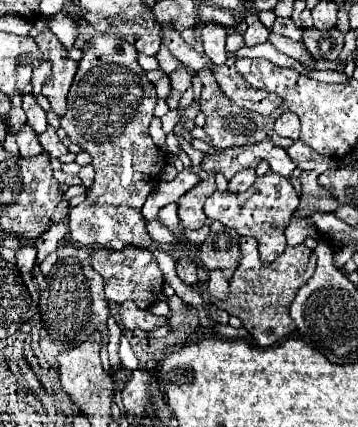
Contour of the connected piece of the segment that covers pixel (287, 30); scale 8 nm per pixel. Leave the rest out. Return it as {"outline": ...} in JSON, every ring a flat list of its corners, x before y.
{"outline":[[277,18,271,30,273,30,275,34,287,36,287,38,291,38,291,40,301,40,301,30,293,24,291,18]]}

